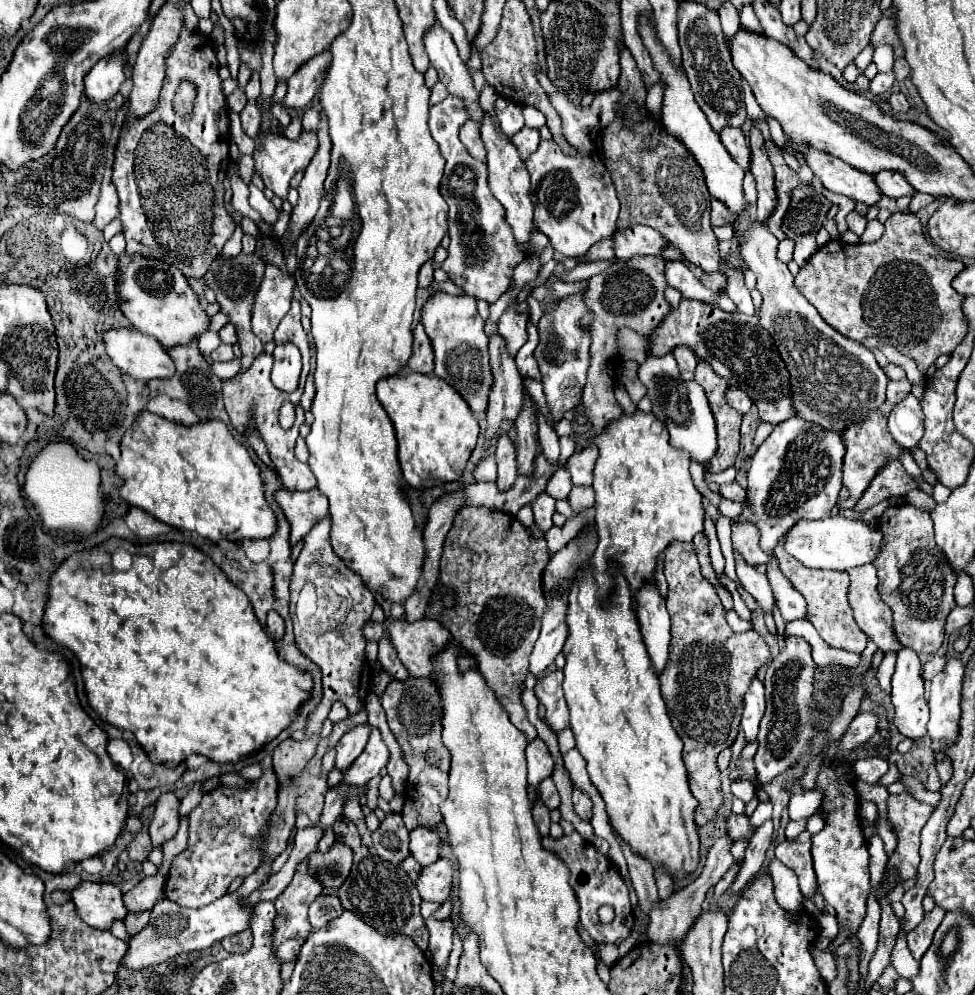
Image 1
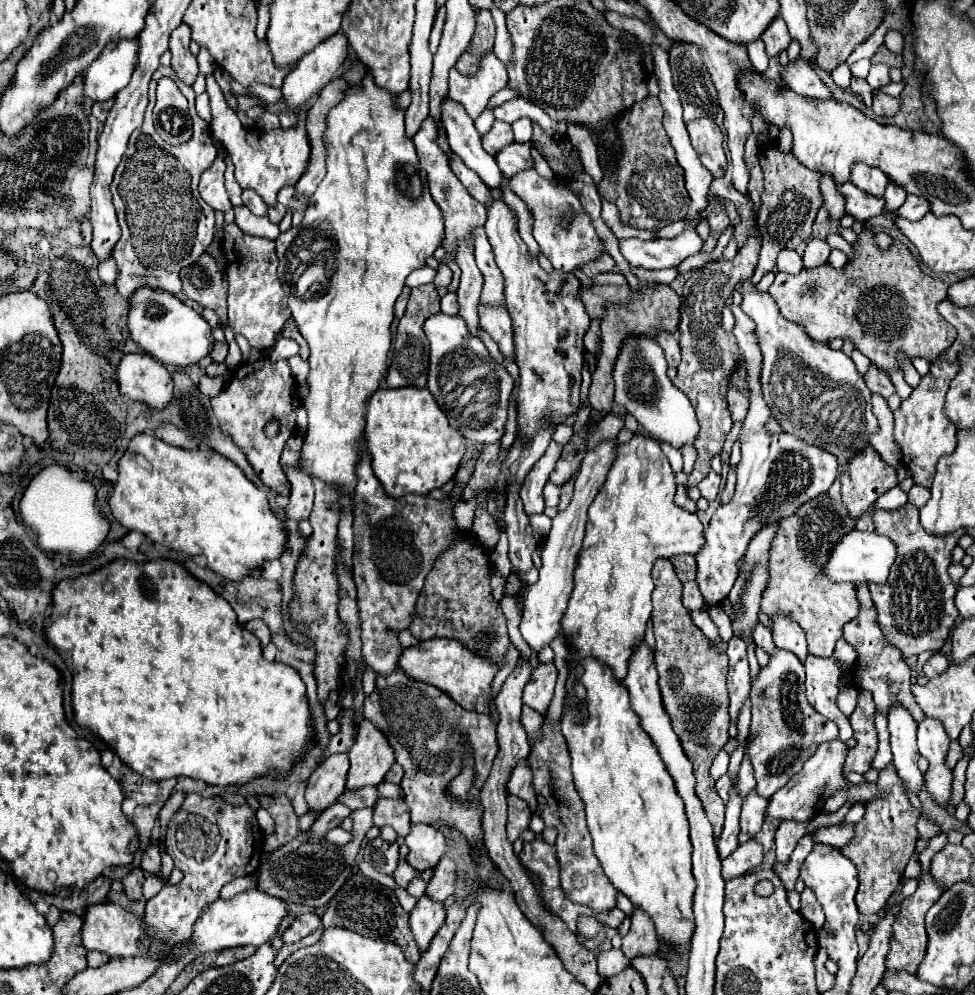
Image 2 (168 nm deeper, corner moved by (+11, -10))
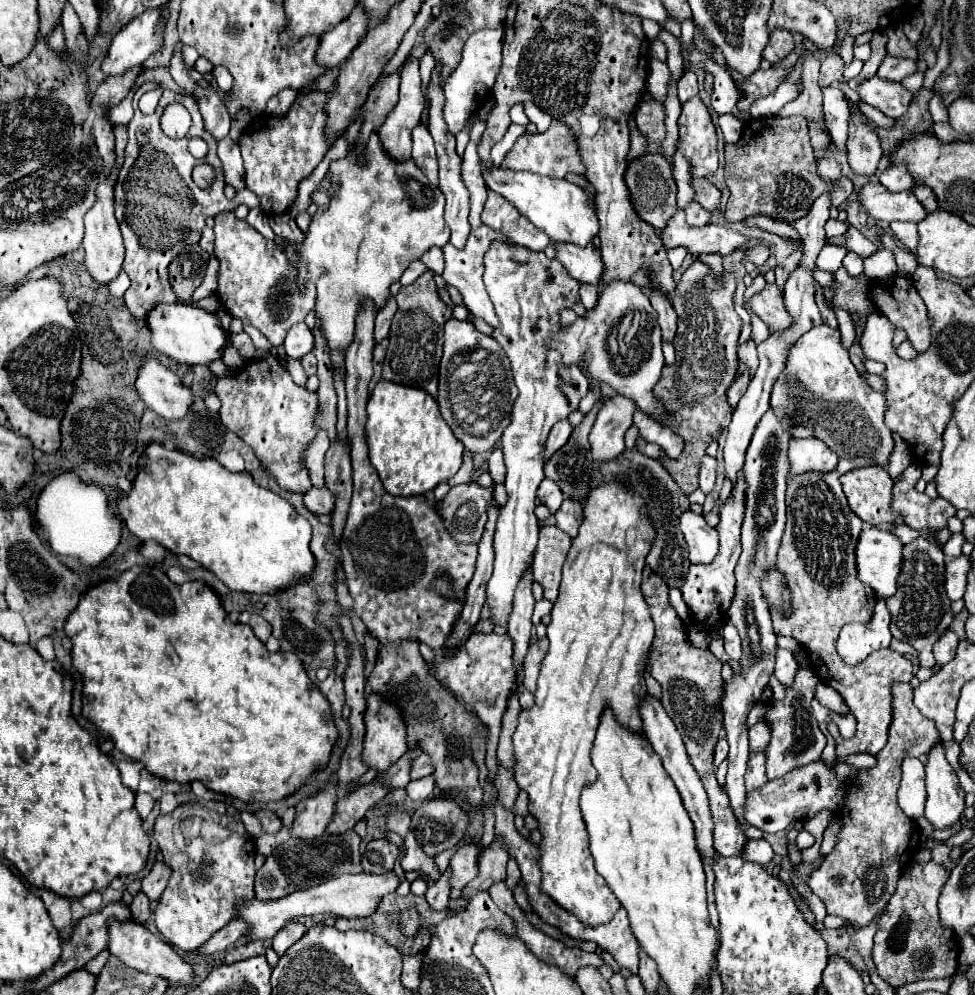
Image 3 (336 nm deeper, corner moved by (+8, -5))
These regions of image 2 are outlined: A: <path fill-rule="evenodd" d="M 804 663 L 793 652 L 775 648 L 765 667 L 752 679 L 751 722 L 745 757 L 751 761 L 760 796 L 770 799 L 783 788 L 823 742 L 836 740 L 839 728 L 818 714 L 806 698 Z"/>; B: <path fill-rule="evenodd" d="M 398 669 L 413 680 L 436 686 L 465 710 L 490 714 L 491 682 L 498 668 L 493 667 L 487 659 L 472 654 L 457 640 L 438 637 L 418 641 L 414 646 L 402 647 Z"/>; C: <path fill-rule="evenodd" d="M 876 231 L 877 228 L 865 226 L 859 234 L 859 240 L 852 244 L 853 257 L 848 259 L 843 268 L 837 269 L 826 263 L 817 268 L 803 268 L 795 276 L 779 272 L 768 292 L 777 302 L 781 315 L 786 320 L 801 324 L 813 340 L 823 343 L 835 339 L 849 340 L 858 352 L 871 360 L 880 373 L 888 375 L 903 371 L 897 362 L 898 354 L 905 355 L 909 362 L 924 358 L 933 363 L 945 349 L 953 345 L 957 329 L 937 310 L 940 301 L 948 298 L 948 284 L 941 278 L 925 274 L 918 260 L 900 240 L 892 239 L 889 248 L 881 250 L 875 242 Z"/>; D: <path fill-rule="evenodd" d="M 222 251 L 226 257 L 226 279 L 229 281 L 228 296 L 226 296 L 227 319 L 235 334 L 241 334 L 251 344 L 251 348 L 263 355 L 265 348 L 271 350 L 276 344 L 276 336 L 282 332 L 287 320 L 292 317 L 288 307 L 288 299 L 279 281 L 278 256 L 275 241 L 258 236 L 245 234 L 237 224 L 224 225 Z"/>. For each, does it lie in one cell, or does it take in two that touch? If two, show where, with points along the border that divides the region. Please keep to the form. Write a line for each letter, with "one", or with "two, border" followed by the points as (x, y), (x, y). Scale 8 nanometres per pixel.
A: one
B: one
C: one
D: one

